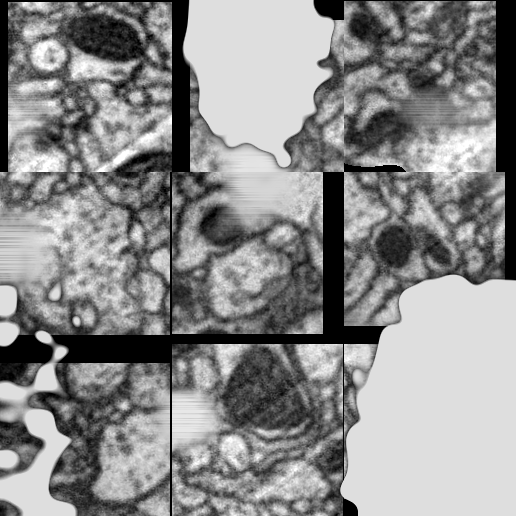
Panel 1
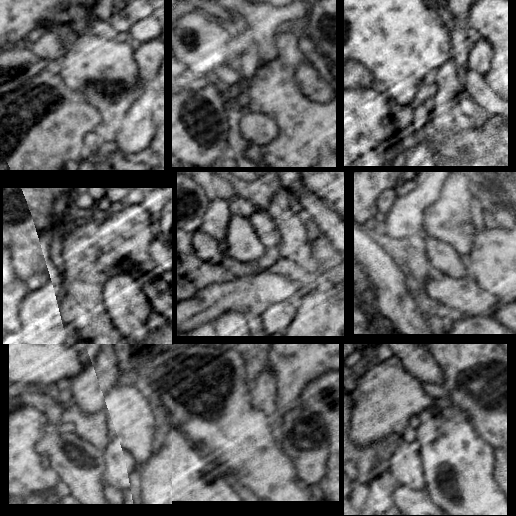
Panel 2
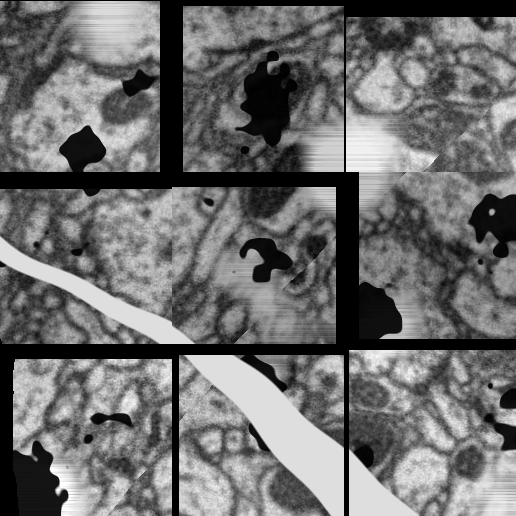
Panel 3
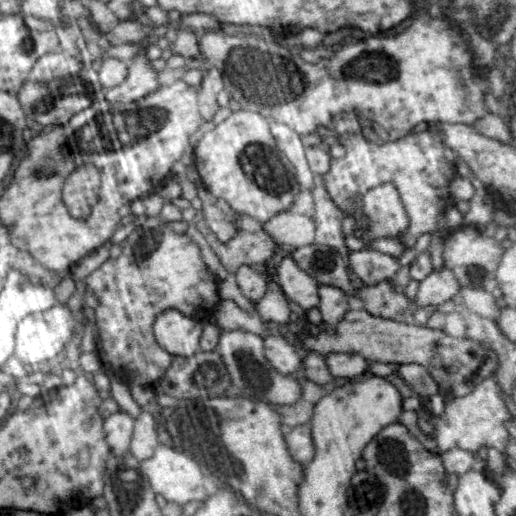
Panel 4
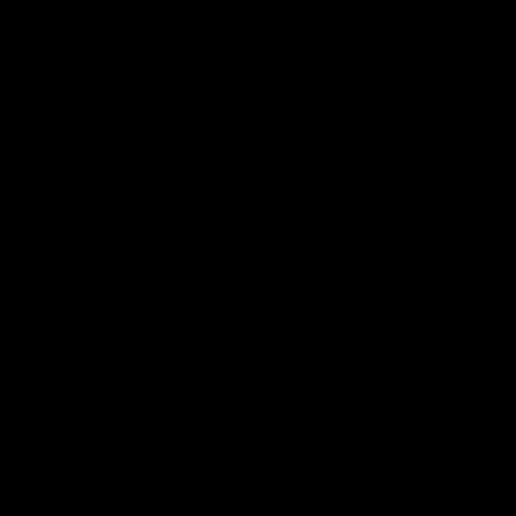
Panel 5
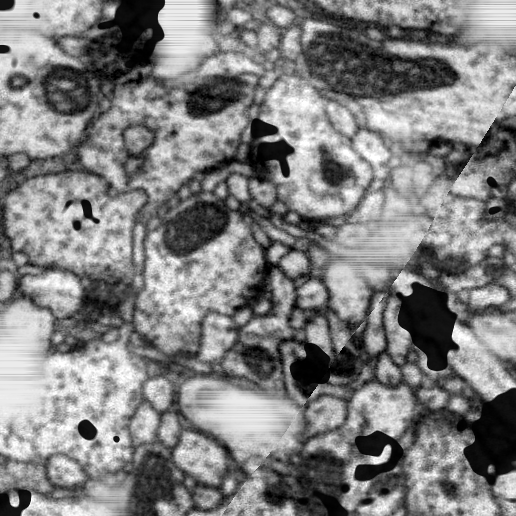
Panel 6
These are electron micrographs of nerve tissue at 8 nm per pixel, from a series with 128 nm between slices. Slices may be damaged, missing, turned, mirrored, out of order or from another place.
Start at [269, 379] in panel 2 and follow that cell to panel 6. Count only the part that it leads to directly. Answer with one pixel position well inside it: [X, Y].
[325, 414]

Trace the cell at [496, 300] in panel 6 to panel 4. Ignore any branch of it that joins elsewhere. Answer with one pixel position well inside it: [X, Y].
[440, 287]

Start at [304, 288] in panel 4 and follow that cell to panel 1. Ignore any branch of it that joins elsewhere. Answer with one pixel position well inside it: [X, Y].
[355, 353]

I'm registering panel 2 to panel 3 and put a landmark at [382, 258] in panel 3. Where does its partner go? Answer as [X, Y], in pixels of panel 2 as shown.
[118, 236]

